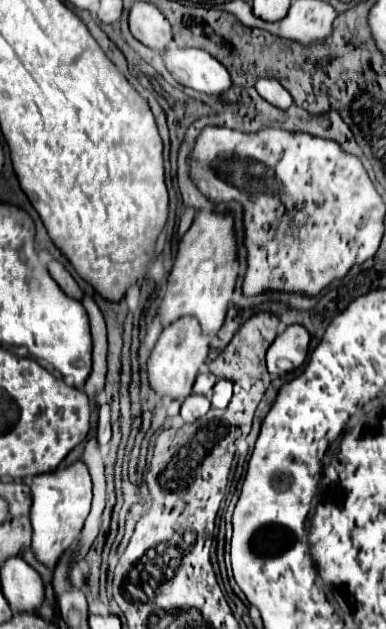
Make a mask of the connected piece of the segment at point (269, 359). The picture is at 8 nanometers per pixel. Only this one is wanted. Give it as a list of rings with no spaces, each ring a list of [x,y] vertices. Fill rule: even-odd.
[[[290,325],[270,345],[266,353],[266,365],[270,375],[284,375],[298,369],[308,353],[310,335],[300,325]]]

